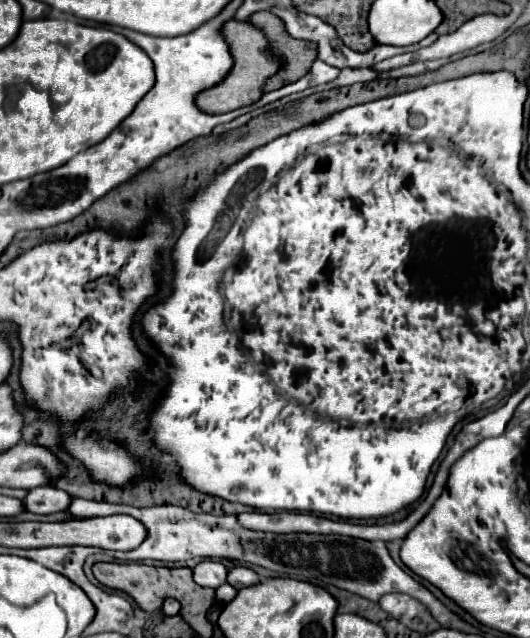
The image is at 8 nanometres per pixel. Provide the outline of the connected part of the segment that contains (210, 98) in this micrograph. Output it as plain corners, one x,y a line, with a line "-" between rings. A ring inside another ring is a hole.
228,20
228,22
224,22
222,28
224,28
222,36
230,48
234,64
222,82
214,84
212,88
202,90
196,96
196,106
208,114
224,114
224,112
236,110
240,106
254,104
262,96
262,84
266,82
266,78
270,78
282,66
282,60
270,52
268,40
252,24

